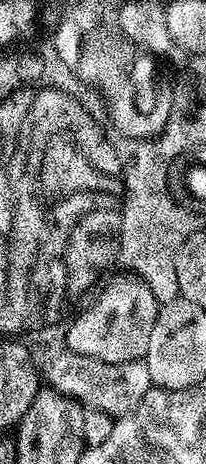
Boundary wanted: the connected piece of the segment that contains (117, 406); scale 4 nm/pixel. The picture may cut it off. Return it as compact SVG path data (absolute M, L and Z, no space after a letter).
M66 349L57 354L43 366L43 378L48 389L57 390L64 398L77 402L85 410L97 410L101 414L109 414L116 420L124 414L130 414L147 396L153 386L151 375L144 360L124 362L123 364L107 364L103 360L95 360L91 356L79 356Z

